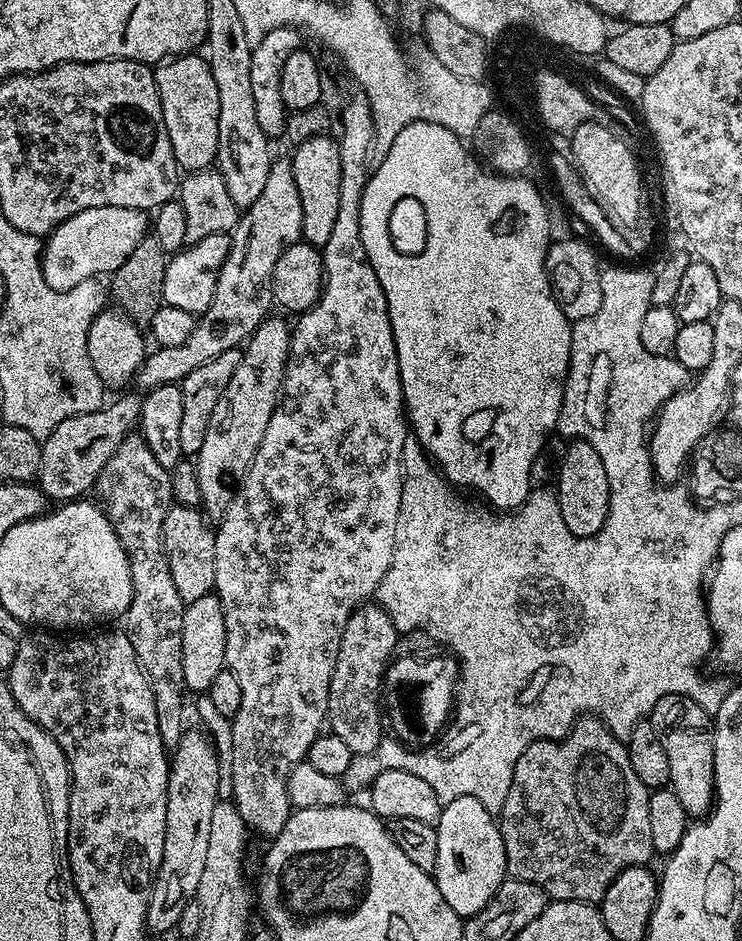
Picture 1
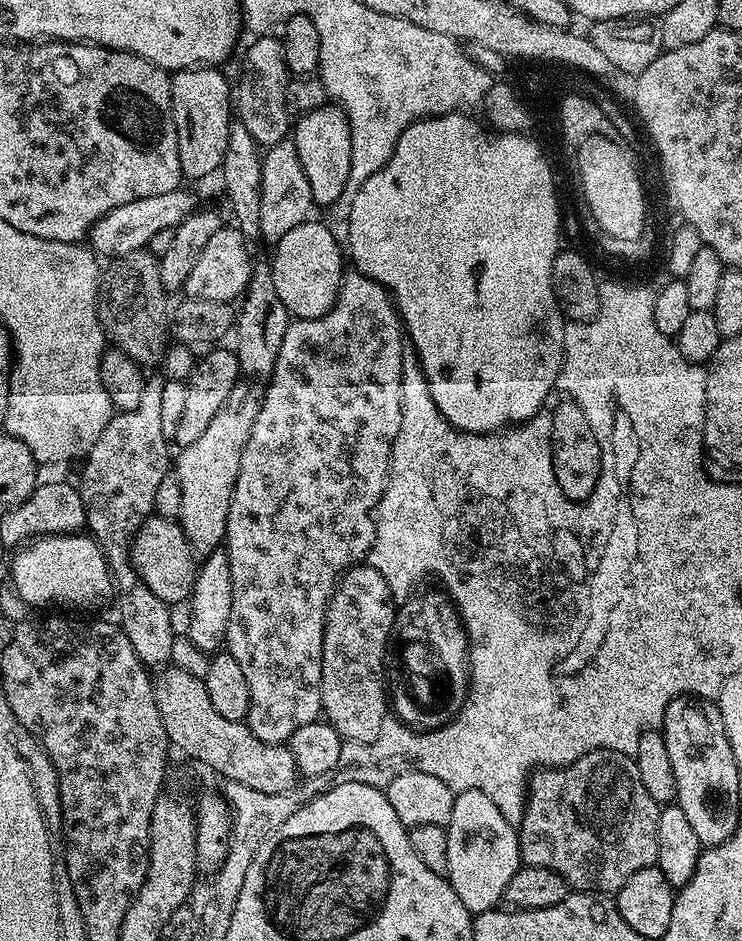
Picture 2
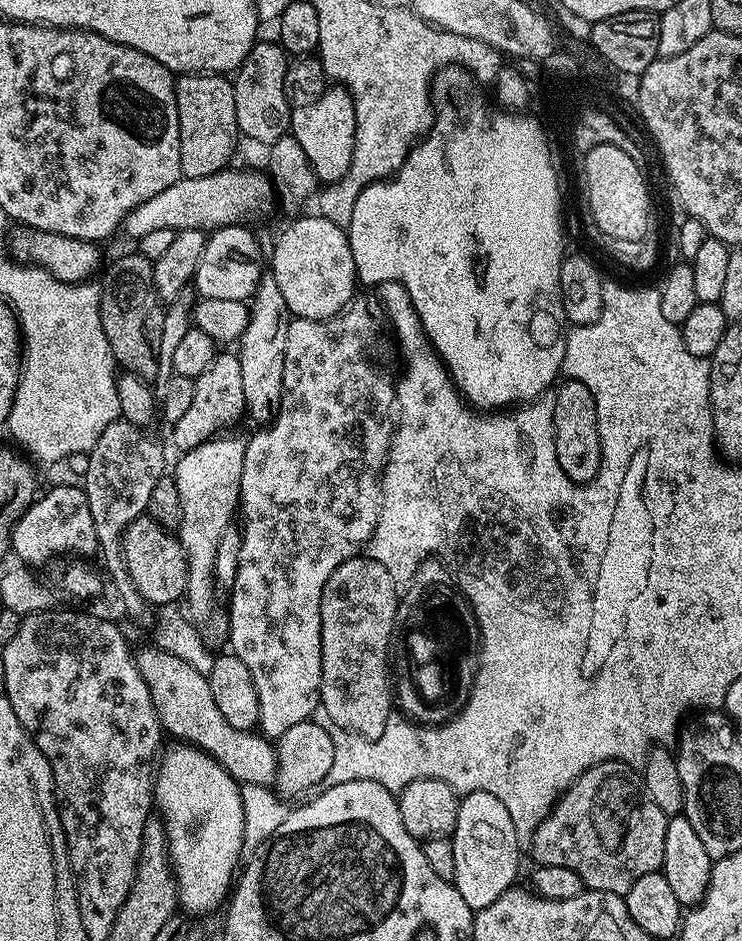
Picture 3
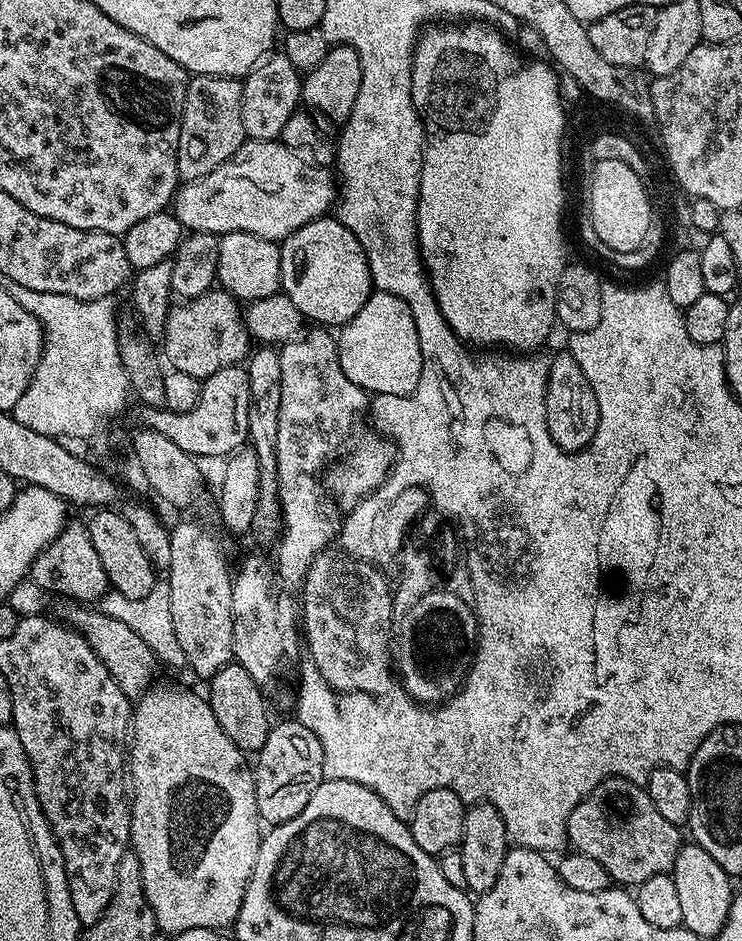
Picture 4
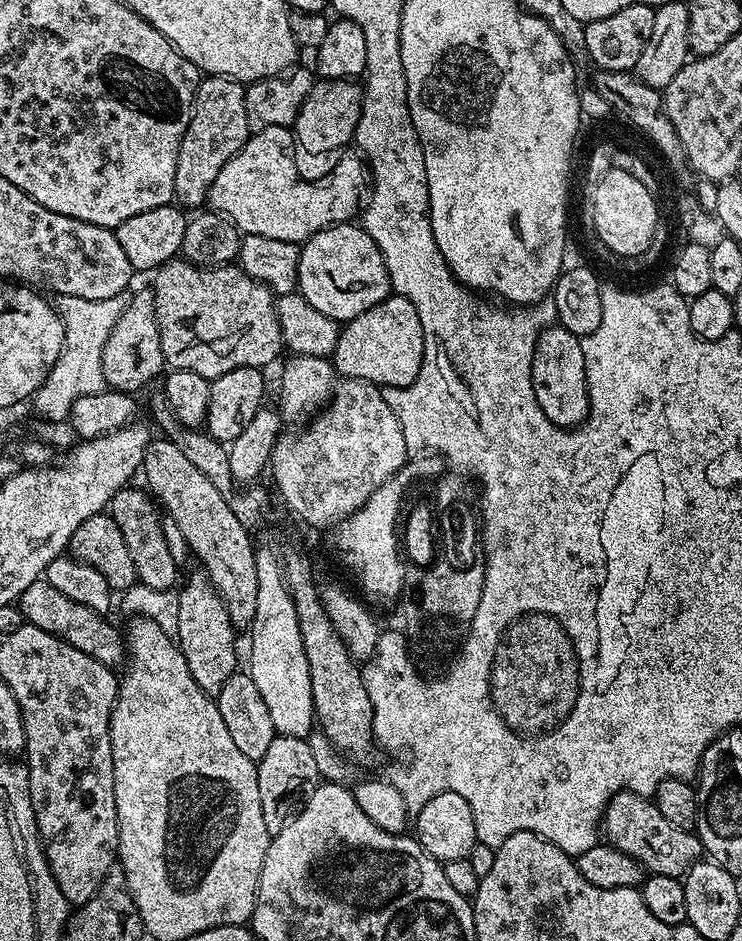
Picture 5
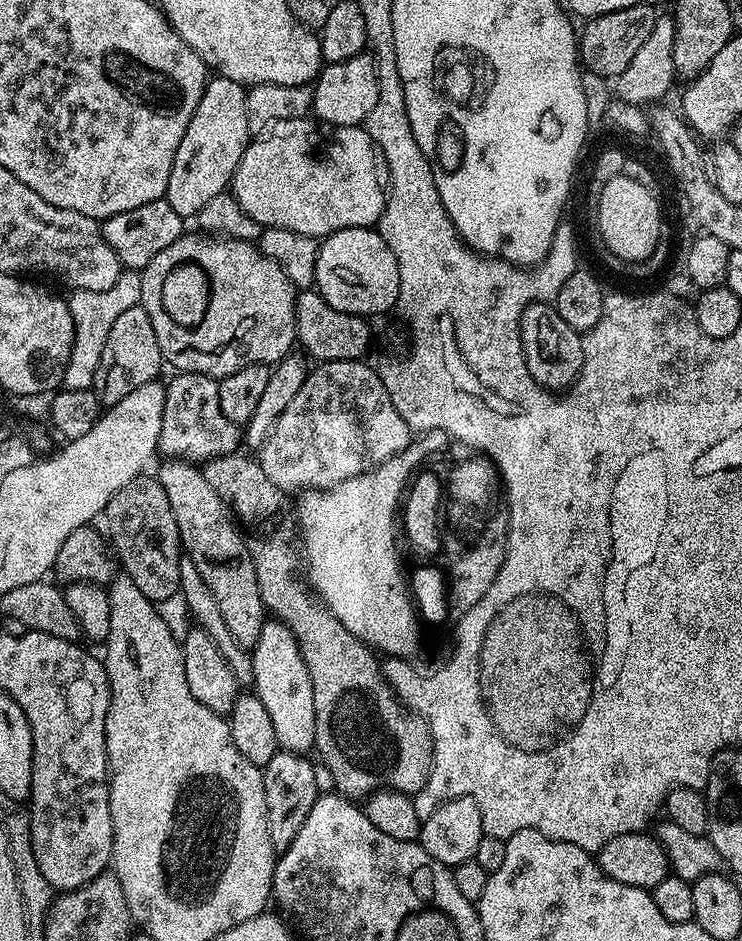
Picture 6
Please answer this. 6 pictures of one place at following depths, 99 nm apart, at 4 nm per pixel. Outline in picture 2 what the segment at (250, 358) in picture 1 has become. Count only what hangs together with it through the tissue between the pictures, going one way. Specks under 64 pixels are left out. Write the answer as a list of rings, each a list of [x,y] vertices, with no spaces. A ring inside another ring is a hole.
[[[243,391],[232,392],[218,414],[214,414],[214,419],[210,421],[210,426],[206,426],[206,431],[202,433],[202,438],[198,442],[190,442],[179,449],[180,457],[174,460],[174,476],[180,479],[180,513],[178,519],[184,532],[188,535],[193,549],[197,553],[207,554],[217,551],[223,545],[226,522],[230,514],[230,502],[236,489],[236,479],[240,473],[240,459],[242,450],[250,438],[250,434],[256,425],[256,416],[260,412],[260,400],[244,400]]]

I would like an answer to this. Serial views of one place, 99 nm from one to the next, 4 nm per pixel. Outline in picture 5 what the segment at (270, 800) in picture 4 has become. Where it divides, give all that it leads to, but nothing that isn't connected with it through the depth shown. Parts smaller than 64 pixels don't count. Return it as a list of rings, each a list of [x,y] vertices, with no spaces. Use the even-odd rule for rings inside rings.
[[[276,736],[266,749],[266,754],[256,765],[258,774],[258,798],[262,801],[262,819],[266,822],[269,837],[285,828],[306,806],[314,790],[322,783],[313,751],[305,738]]]

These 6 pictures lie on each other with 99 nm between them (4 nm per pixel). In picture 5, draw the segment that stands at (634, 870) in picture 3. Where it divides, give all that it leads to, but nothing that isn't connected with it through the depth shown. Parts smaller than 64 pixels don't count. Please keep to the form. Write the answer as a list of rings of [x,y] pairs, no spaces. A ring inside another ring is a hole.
[[[619,792],[610,798],[604,808],[602,832],[607,843],[633,856],[645,873],[653,876],[666,874],[683,877],[705,855],[704,846],[695,831],[687,832],[678,830],[678,826],[670,826],[651,799],[633,792]]]

